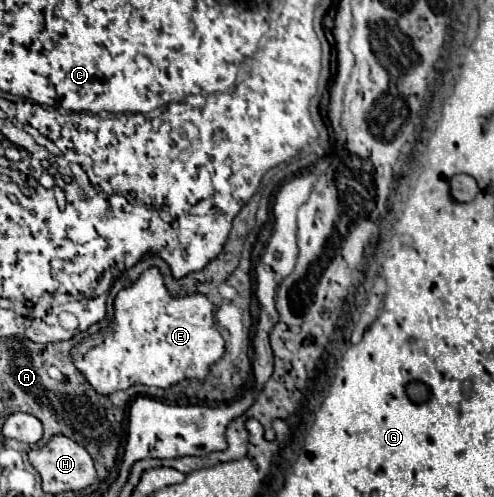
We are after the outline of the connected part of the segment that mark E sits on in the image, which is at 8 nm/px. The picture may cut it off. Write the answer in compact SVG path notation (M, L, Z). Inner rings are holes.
M159 268L145 270L137 278L137 282L119 290L113 306L115 306L113 322L99 334L97 344L89 346L87 340L81 340L69 350L69 356L71 356L73 364L77 366L77 370L83 374L87 384L101 396L111 396L119 390L127 390L137 384L169 388L183 380L201 380L203 382L209 376L211 366L225 352L225 340L219 334L219 330L215 328L213 302L205 294L171 296Z

